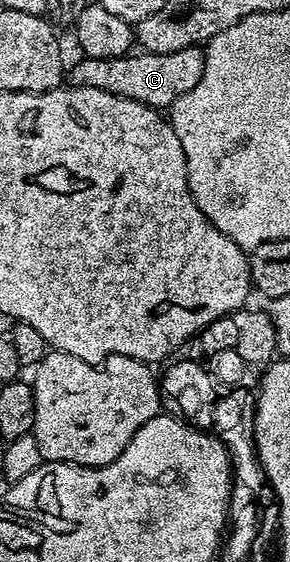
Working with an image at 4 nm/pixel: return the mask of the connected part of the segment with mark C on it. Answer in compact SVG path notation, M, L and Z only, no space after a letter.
M189 46L171 54L148 54L134 52L124 58L87 58L79 57L74 67L69 67L70 86L100 88L100 92L115 94L128 100L136 100L145 106L168 108L184 92L192 92L200 84L206 59L202 46Z

